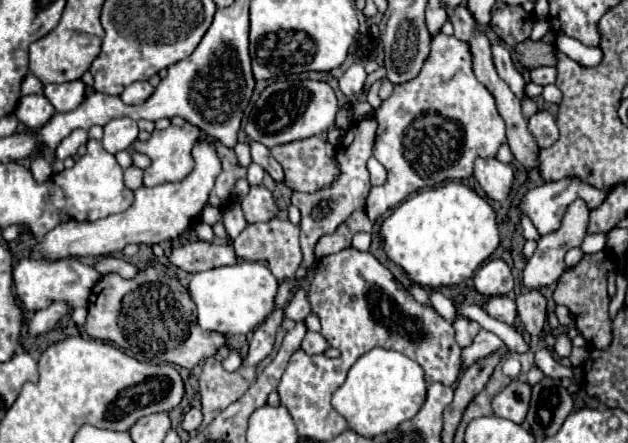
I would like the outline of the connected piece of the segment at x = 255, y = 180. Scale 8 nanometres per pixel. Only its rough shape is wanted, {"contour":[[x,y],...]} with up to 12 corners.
{"contour":[[252,162],[246,176],[250,186],[260,186],[264,168]]}

